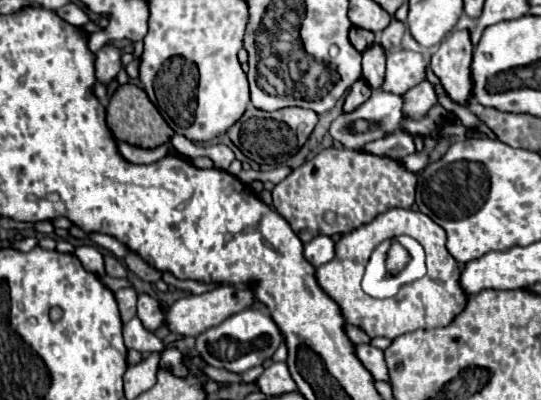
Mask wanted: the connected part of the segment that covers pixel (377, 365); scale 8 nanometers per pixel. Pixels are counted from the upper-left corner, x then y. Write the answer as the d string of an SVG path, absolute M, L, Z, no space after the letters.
M359 344L359 346L355 346L355 348L357 348L359 360L361 360L363 366L373 374L373 378L389 384L391 378L389 378L389 368L387 368L383 350L379 350L379 348L371 346L371 344Z

